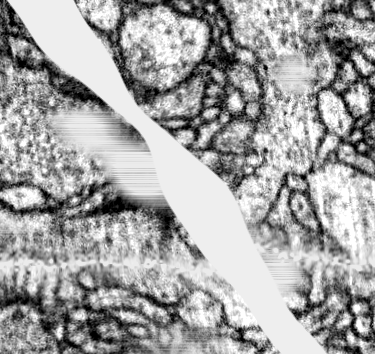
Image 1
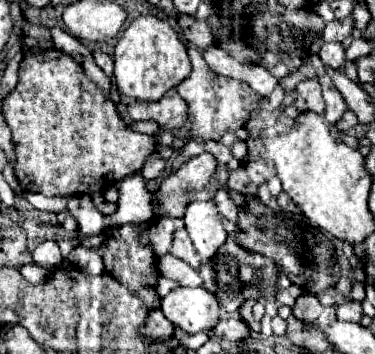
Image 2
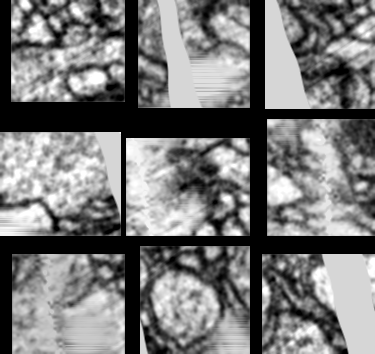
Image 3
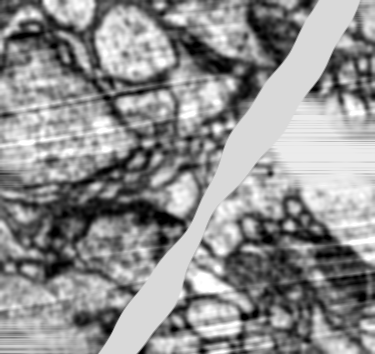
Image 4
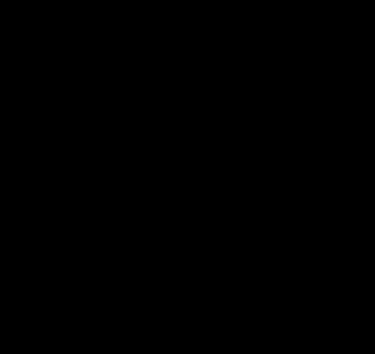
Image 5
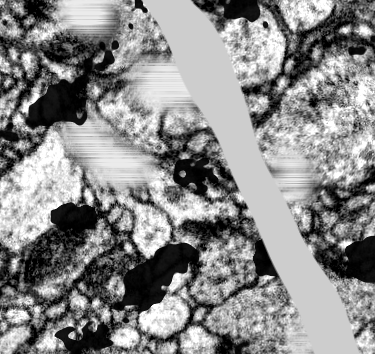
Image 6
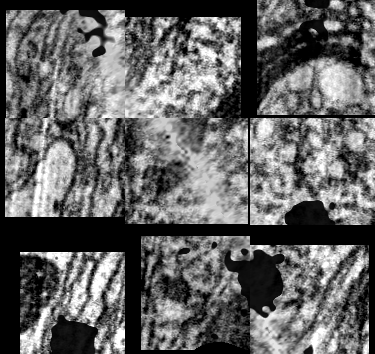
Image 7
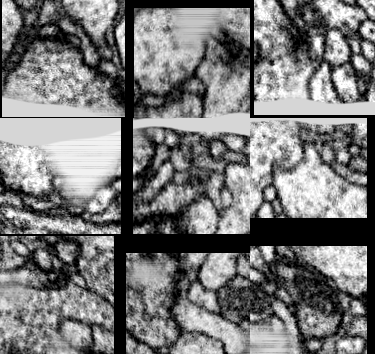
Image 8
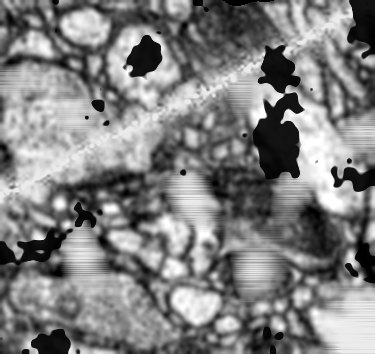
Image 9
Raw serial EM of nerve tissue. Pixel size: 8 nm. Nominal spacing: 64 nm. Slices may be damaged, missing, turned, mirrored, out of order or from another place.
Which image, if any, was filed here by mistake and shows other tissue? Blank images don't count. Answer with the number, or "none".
7

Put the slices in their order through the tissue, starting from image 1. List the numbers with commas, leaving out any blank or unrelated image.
1, 3, 8, 4, 6, 2, 9

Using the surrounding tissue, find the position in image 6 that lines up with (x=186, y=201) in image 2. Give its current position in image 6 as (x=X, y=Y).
(x=171, y=208)

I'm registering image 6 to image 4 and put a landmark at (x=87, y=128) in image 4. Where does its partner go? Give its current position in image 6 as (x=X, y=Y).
(x=303, y=122)

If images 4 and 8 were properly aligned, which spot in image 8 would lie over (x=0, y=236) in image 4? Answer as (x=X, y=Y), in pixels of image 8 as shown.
(x=3, y=247)

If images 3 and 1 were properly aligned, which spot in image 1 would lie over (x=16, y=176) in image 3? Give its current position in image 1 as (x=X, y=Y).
(x=11, y=161)

